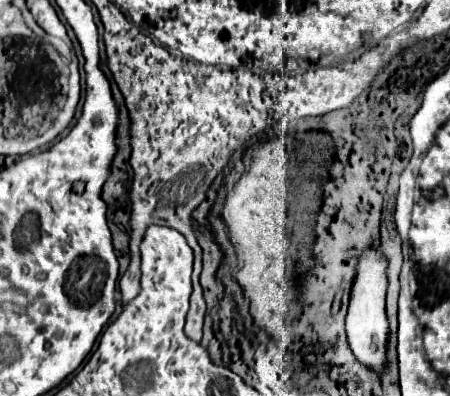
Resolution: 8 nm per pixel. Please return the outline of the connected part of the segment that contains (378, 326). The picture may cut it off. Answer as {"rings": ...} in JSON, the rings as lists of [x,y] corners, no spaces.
{"rings":[[[368,248],[362,252],[358,262],[356,280],[352,286],[352,298],[346,318],[346,334],[350,348],[354,356],[366,364],[370,370],[374,370],[378,376],[384,374],[388,364],[388,318],[384,310],[384,298],[386,298],[386,260],[382,258],[382,252],[376,248]]]}

